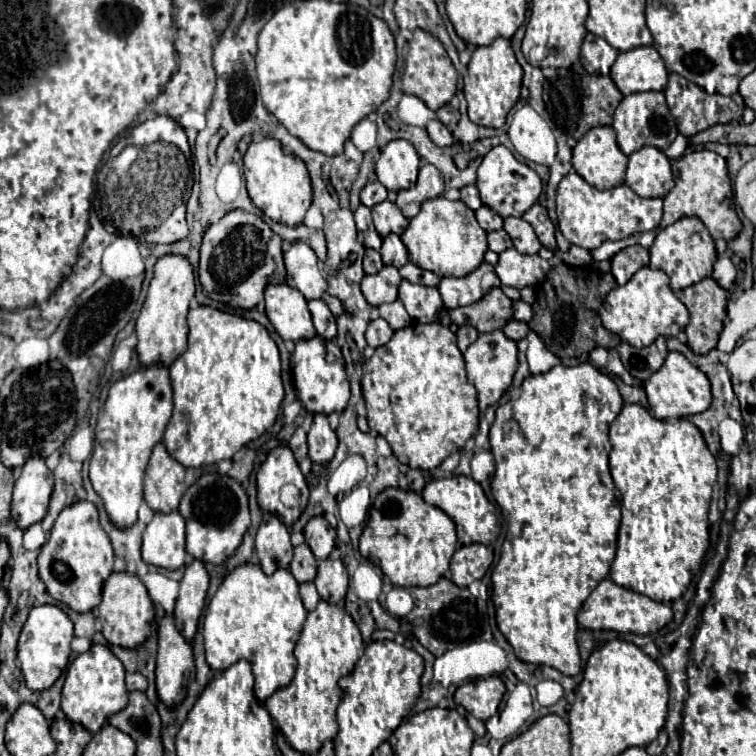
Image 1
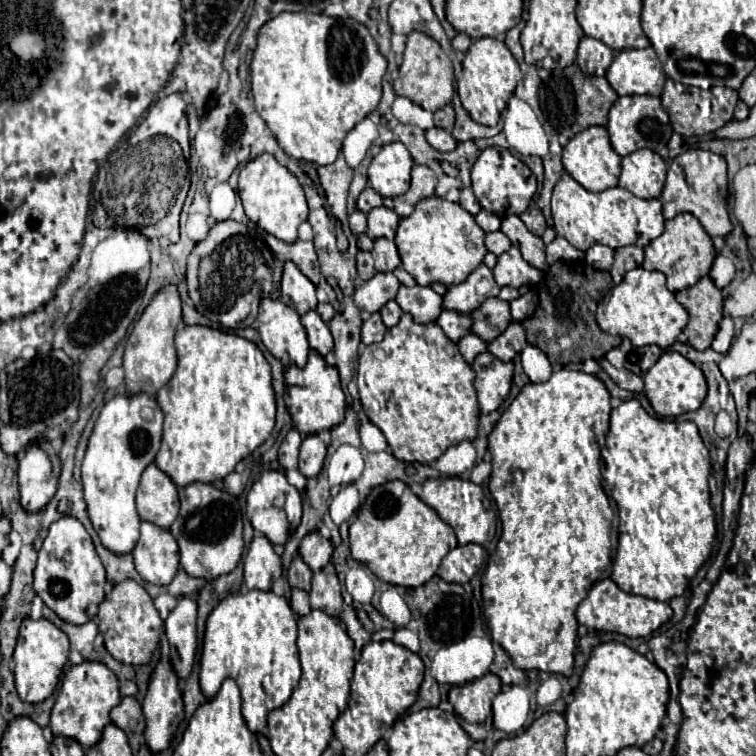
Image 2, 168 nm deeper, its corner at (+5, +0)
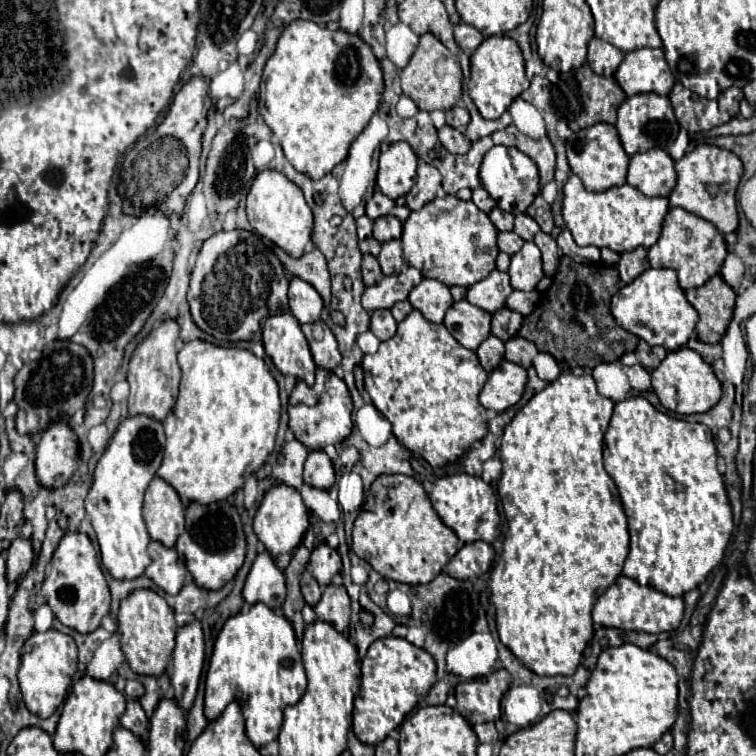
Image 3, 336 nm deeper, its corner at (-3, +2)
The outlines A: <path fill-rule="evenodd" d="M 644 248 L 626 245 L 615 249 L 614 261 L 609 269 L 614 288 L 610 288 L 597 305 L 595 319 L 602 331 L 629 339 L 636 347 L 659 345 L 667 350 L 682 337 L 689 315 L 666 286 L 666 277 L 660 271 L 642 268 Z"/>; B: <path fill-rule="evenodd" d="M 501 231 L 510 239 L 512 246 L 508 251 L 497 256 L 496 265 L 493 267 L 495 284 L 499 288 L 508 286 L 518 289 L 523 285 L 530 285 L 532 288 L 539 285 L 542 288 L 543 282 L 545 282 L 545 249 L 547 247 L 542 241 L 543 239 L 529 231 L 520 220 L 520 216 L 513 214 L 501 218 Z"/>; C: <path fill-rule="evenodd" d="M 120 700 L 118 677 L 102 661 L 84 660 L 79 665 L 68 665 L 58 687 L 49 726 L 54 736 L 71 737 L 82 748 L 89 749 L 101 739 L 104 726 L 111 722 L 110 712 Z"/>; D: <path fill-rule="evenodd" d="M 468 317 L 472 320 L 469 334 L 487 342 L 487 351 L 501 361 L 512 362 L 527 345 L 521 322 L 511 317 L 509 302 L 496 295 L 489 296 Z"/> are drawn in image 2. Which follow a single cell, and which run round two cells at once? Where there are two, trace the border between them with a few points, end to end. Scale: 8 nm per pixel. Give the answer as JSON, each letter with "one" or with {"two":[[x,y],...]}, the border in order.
{"A":{"two":[[641,266],[631,268],[615,284]]},"B":{"two":[[512,246],[518,249],[521,256],[529,264],[544,269]]},"C":"one","D":{"two":[[512,319],[498,336],[487,343]]}}

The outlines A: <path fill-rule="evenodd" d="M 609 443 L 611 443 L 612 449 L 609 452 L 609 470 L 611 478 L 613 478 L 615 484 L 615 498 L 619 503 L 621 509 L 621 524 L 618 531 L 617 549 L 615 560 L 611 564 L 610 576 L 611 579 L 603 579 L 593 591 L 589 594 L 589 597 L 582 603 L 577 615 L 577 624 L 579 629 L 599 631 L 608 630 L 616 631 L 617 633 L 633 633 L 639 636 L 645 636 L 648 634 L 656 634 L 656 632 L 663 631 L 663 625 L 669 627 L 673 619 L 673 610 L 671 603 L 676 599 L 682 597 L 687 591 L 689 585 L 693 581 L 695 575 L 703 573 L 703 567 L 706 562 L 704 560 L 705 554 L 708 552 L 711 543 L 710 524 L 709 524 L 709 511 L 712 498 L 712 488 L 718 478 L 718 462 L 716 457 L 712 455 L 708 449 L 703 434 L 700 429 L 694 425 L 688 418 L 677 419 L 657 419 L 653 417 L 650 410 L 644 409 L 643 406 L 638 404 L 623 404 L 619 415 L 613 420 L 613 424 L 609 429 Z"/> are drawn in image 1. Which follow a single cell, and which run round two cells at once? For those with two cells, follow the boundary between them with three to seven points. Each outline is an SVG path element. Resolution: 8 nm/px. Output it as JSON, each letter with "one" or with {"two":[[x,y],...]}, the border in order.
{"A":{"two":[[611,579],[621,586],[669,605]]}}

